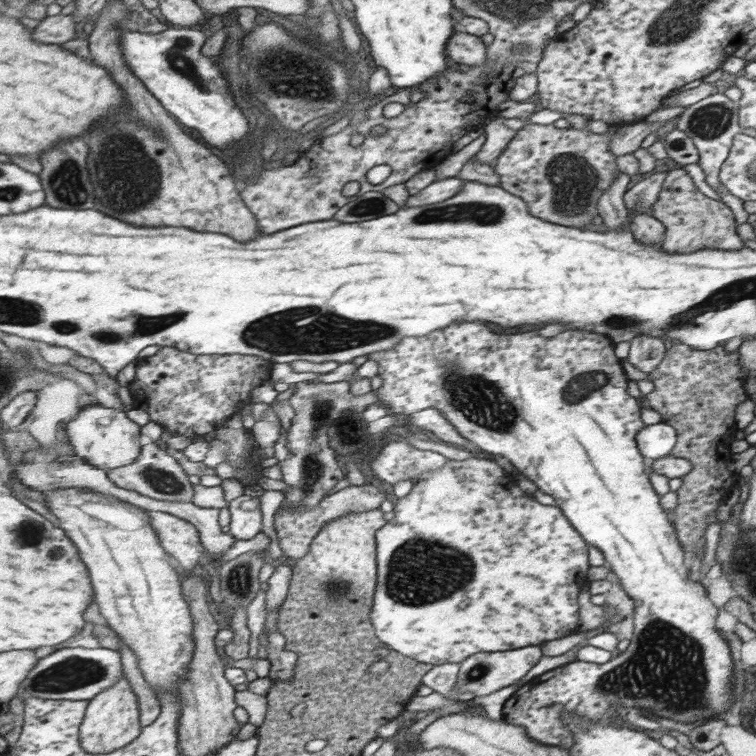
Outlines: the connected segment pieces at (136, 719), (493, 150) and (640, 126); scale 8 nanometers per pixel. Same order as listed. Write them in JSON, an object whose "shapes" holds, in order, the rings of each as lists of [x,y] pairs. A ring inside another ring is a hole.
{"shapes":[[[[125,675],[120,682],[114,684],[114,687],[110,687],[90,701],[85,724],[81,728],[81,741],[83,747],[92,754],[108,754],[126,748],[136,741],[141,737],[144,727],[141,723],[141,704],[138,692],[134,691],[133,684]]],[[[495,116],[493,121],[483,127],[486,140],[478,154],[472,157],[472,162],[493,165],[498,157],[502,155],[511,138],[517,133],[514,129],[505,126],[504,120],[504,117]]],[[[643,119],[642,122],[630,122],[628,125],[621,126],[617,133],[613,134],[611,150],[617,157],[626,154],[633,154],[634,151],[640,149],[642,140],[648,134],[662,128],[665,123],[648,122]]]]}

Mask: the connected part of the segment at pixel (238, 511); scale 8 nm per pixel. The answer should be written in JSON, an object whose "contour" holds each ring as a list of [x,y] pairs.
{"contour":[[[243,494],[227,506],[231,514],[229,533],[236,539],[259,538],[262,527],[262,511],[258,497]]]}

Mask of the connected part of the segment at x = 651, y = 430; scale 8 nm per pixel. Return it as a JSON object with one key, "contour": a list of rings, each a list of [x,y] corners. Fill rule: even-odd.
{"contour":[[[660,422],[646,426],[636,436],[640,451],[648,461],[668,456],[677,441],[677,429],[672,425]]]}

